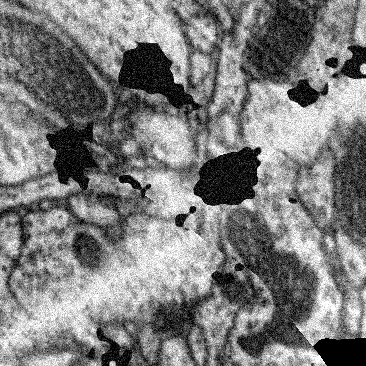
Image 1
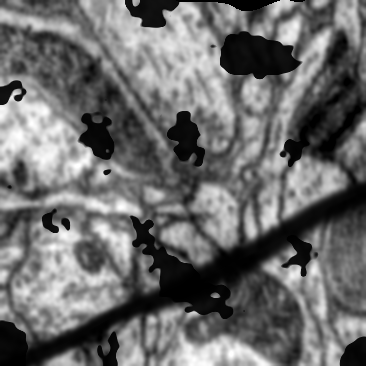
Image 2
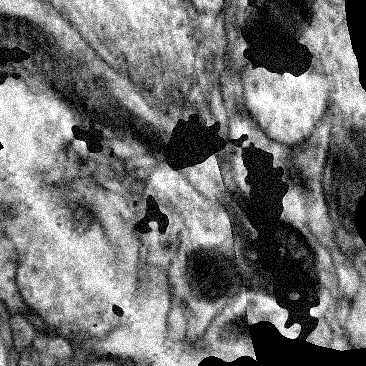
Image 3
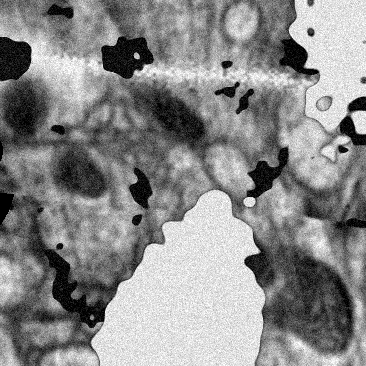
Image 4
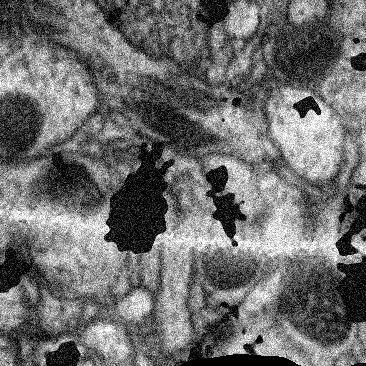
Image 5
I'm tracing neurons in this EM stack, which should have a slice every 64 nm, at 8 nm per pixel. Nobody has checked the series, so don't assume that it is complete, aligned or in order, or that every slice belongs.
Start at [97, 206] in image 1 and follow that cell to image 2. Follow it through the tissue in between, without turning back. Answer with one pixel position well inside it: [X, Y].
[121, 244]

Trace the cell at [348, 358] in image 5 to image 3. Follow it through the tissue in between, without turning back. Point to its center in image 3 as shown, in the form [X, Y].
[320, 338]

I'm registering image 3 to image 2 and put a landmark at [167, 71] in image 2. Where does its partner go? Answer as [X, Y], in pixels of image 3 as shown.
[132, 33]

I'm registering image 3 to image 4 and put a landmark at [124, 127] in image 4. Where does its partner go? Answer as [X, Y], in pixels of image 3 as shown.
[104, 158]

